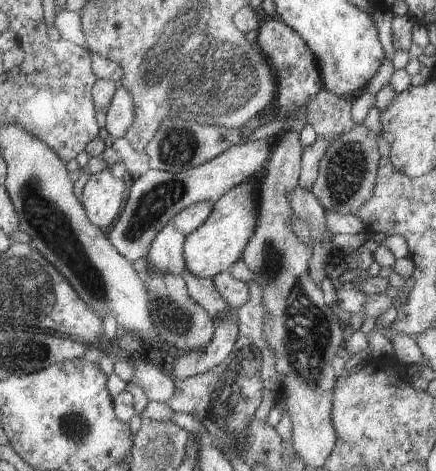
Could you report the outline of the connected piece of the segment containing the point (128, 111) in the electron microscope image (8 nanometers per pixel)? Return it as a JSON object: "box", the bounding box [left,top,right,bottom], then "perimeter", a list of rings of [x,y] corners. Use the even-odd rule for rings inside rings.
{"box":[106,85,137,138],"perimeter":[[[120,85],[106,117],[106,129],[115,138],[126,138],[128,130],[135,124],[137,113],[132,94]]]}

